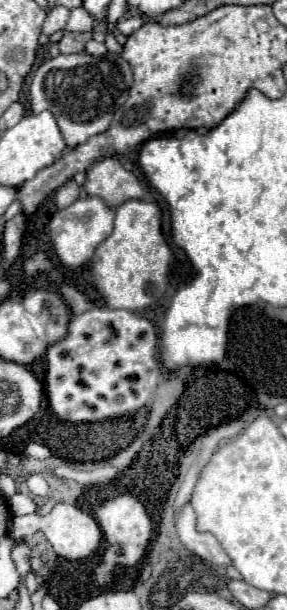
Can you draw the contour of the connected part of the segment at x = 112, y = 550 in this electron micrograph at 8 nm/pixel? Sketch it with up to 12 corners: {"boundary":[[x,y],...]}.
{"boundary":[[131,494],[97,508],[107,550],[95,586],[131,568],[151,538],[151,518]]}

